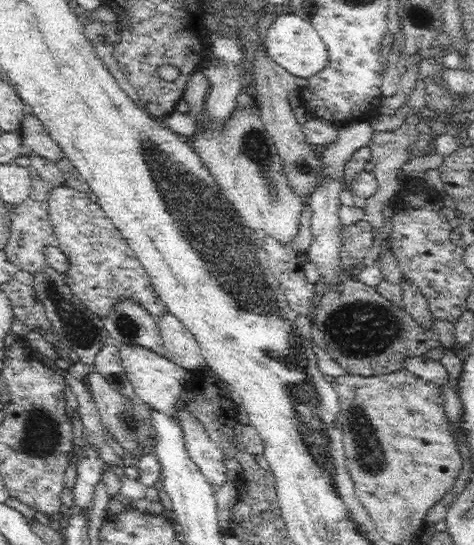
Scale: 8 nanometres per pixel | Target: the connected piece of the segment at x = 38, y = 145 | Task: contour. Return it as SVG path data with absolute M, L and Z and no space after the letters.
M25 114L19 132L27 153L44 156L50 161L58 161L65 156L64 149L53 139L45 125L33 114Z

